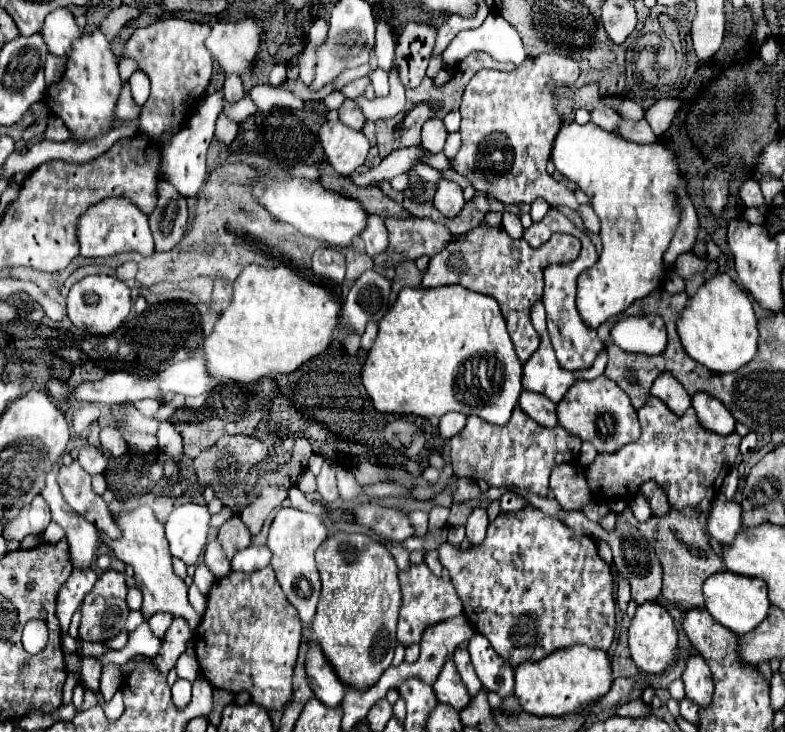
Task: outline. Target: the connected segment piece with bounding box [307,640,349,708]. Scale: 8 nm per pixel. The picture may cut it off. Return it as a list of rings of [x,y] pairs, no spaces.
[[[313,640],[311,644],[311,652],[307,656],[307,674],[311,680],[311,688],[315,692],[315,696],[329,708],[339,708],[345,700],[345,694],[349,692],[349,686],[345,686],[341,682],[341,678],[337,678],[337,672],[333,670],[333,666],[327,662],[327,658],[323,656],[321,648],[317,646],[317,642]]]

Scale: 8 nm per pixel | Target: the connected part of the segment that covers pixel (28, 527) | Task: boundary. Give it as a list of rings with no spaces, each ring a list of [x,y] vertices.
[[[35,496],[31,504],[27,504],[21,514],[9,524],[9,528],[3,532],[5,538],[23,540],[27,534],[41,534],[45,526],[51,522],[49,506],[41,496]]]

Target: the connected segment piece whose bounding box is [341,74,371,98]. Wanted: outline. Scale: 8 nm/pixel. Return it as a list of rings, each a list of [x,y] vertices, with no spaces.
[[[367,74],[367,76],[363,76],[363,78],[359,78],[359,80],[353,80],[353,82],[349,82],[347,86],[343,86],[341,88],[341,92],[347,96],[347,98],[357,98],[357,96],[361,96],[363,92],[365,92],[365,88],[371,84],[371,76]]]

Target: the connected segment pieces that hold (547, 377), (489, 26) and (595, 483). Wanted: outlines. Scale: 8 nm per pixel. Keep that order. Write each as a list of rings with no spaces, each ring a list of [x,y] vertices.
[[[537,302],[537,304],[531,308],[531,322],[533,322],[535,330],[537,330],[537,334],[539,334],[539,338],[541,338],[541,344],[539,344],[537,352],[529,358],[529,362],[523,364],[523,388],[525,388],[525,390],[529,390],[529,392],[539,392],[539,394],[547,396],[551,402],[557,404],[557,402],[565,396],[565,392],[569,390],[569,386],[571,386],[575,380],[579,380],[579,378],[593,380],[593,378],[597,378],[597,376],[603,374],[605,364],[607,364],[607,354],[605,354],[605,352],[601,352],[601,354],[597,356],[597,362],[593,364],[593,372],[567,372],[567,370],[563,370],[563,368],[559,366],[559,362],[557,362],[557,358],[555,358],[555,354],[553,354],[551,342],[549,342],[549,336],[547,336],[547,328],[545,328],[545,308],[543,308],[541,302]]]
[[[491,12],[477,30],[459,32],[441,54],[443,64],[451,68],[473,52],[487,52],[499,62],[513,62],[517,66],[527,56],[517,30],[497,12]]]
[[[649,396],[645,406],[637,412],[641,438],[613,454],[599,454],[587,466],[587,480],[593,490],[593,498],[599,502],[629,502],[635,498],[643,482],[653,480],[667,494],[671,508],[699,510],[703,500],[713,502],[729,468],[737,466],[741,436],[737,432],[727,436],[713,434],[697,422],[693,408],[689,408],[683,416],[675,416],[659,398],[653,396]]]

